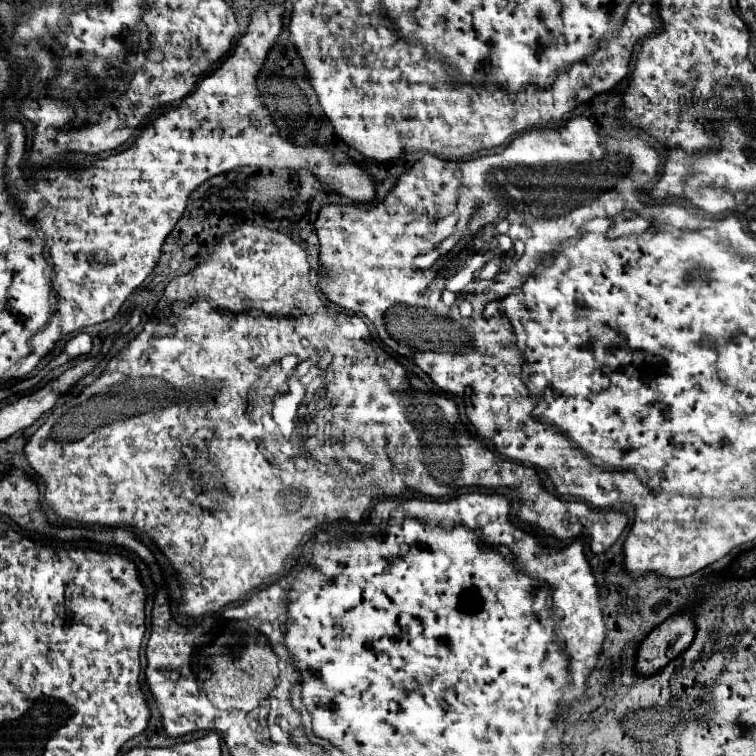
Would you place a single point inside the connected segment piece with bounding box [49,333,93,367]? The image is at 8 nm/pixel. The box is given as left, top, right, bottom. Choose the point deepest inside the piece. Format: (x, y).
(81, 345)

